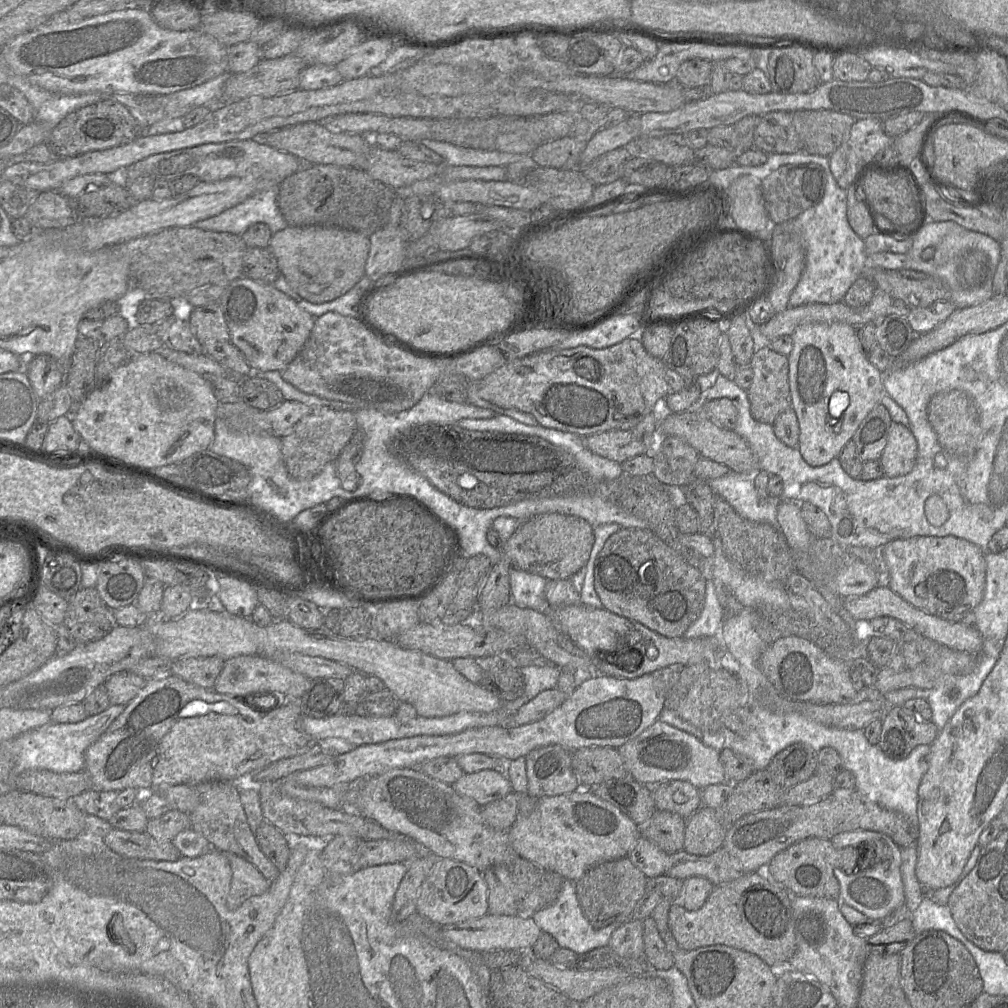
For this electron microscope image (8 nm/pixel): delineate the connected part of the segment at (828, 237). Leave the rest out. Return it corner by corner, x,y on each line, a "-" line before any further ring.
800,149
790,154
768,154
767,161
755,167
749,167
743,175
751,175
759,180
763,180
773,171
784,165
807,165
817,164
825,173
825,193
821,201
815,206
807,209
797,217
776,225
783,225
784,230
789,233
796,233
800,237
800,242
805,252
805,265
800,280
792,291
788,305
789,307
797,307
805,304
833,304
841,302
851,285
865,273
867,269
867,255
865,252
864,240
860,238
851,228
847,220
847,192
842,189
835,181
829,165
829,157
818,156
807,153

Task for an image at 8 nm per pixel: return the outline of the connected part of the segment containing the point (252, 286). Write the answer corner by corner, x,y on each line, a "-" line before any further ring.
238,278
227,285
218,300
228,327
230,342
257,372
282,371
302,350
316,318
269,282

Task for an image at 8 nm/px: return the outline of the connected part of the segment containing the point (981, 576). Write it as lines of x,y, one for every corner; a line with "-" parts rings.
916,536
896,539
881,548
889,572
888,587
914,607
942,619
961,623
966,614
981,602
985,587
984,551
977,545
955,536

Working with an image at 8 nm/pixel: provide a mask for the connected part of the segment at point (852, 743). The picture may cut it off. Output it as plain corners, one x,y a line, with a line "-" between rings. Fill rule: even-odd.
751,697
751,731
747,735
723,732
725,748
748,757
754,765
754,771
764,770
773,757
793,743
805,743
816,752
824,747
834,748
840,755
842,767
853,773
856,789
868,800
903,815
918,829
918,788
928,769
930,745
917,746
905,759
893,760
887,757
877,744
871,744
863,729
843,729
818,723
805,715
793,712
775,714
760,706

